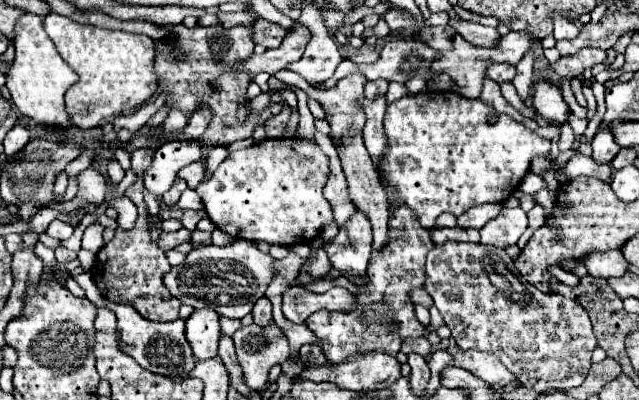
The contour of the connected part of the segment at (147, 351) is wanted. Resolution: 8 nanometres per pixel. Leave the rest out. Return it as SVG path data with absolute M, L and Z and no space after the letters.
M84 272L73 277L76 282L84 289L86 297L98 307L108 307L116 313L118 319L118 345L122 353L128 353L132 359L136 359L136 363L140 363L140 367L156 373L156 375L164 375L164 377L172 377L172 375L180 375L180 373L190 373L192 367L196 365L196 357L184 337L184 319L176 319L172 323L156 323L156 321L148 321L144 319L140 313L136 313L136 309L132 309L132 305L124 305L124 303L114 303L108 301L97 289L97 285L90 272Z

